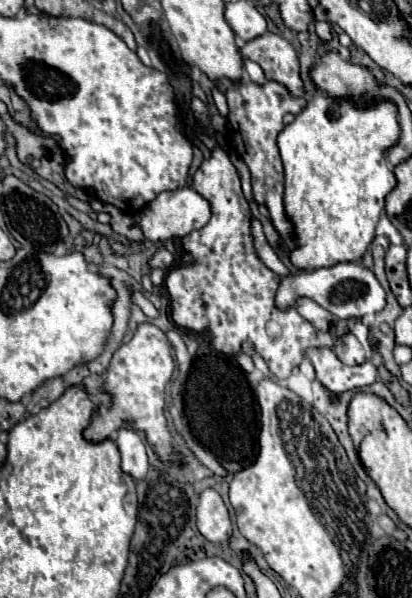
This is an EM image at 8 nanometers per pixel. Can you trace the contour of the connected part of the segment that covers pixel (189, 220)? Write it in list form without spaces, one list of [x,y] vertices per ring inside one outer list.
[[[179,188],[175,192],[161,192],[153,202],[149,202],[141,212],[135,214],[135,220],[141,224],[143,236],[151,244],[161,244],[167,238],[183,238],[193,230],[199,230],[205,226],[211,218],[211,210],[207,200],[199,196],[191,188]]]

